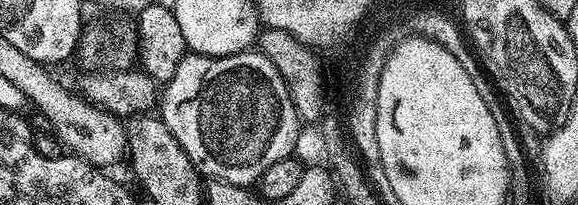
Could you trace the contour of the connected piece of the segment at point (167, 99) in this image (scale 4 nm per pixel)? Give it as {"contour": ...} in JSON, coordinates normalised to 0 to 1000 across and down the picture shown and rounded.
{"contour":[[[446,244],[412,254],[401,273],[346,273],[343,263],[325,263],[318,273],[317,298],[306,322],[299,380],[280,434],[279,527],[280,507],[282,546],[279,541],[279,580],[282,605],[292,615],[299,673],[306,673],[306,693],[313,693],[320,751],[327,751],[334,810],[353,863],[369,878],[388,878],[398,898],[410,898],[415,907],[434,907],[446,883],[452,849],[458,849],[458,829],[465,829],[465,810],[472,810],[472,790],[486,790],[486,771],[502,761],[512,737],[509,722],[510,698],[517,683],[517,620],[521,620],[521,590],[514,556],[514,537],[507,517],[503,449],[497,434],[493,380],[486,380],[479,322],[472,322],[472,302],[465,302],[465,283],[458,283],[453,254]]]}

